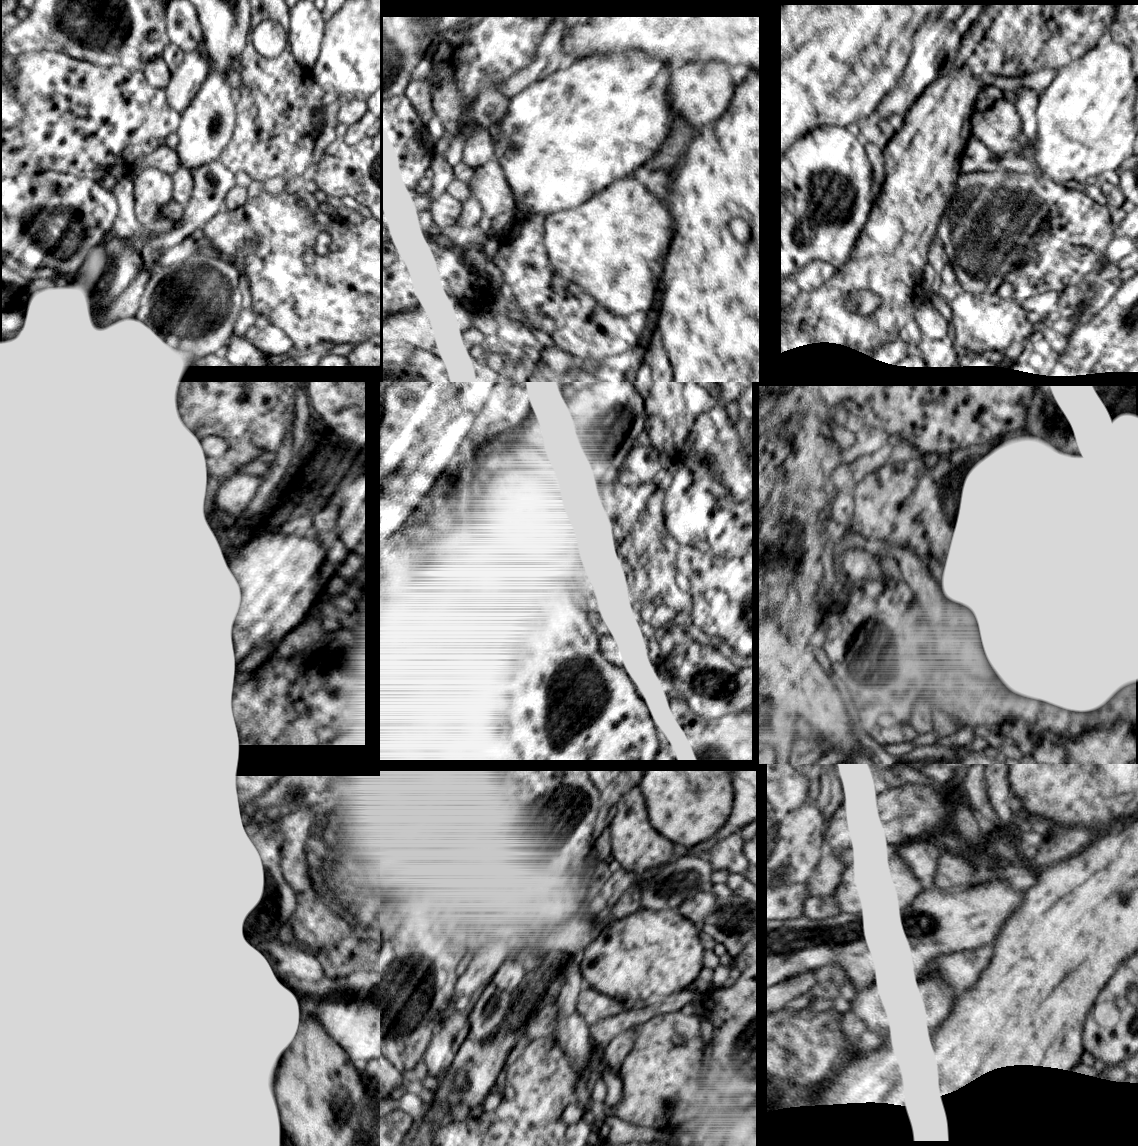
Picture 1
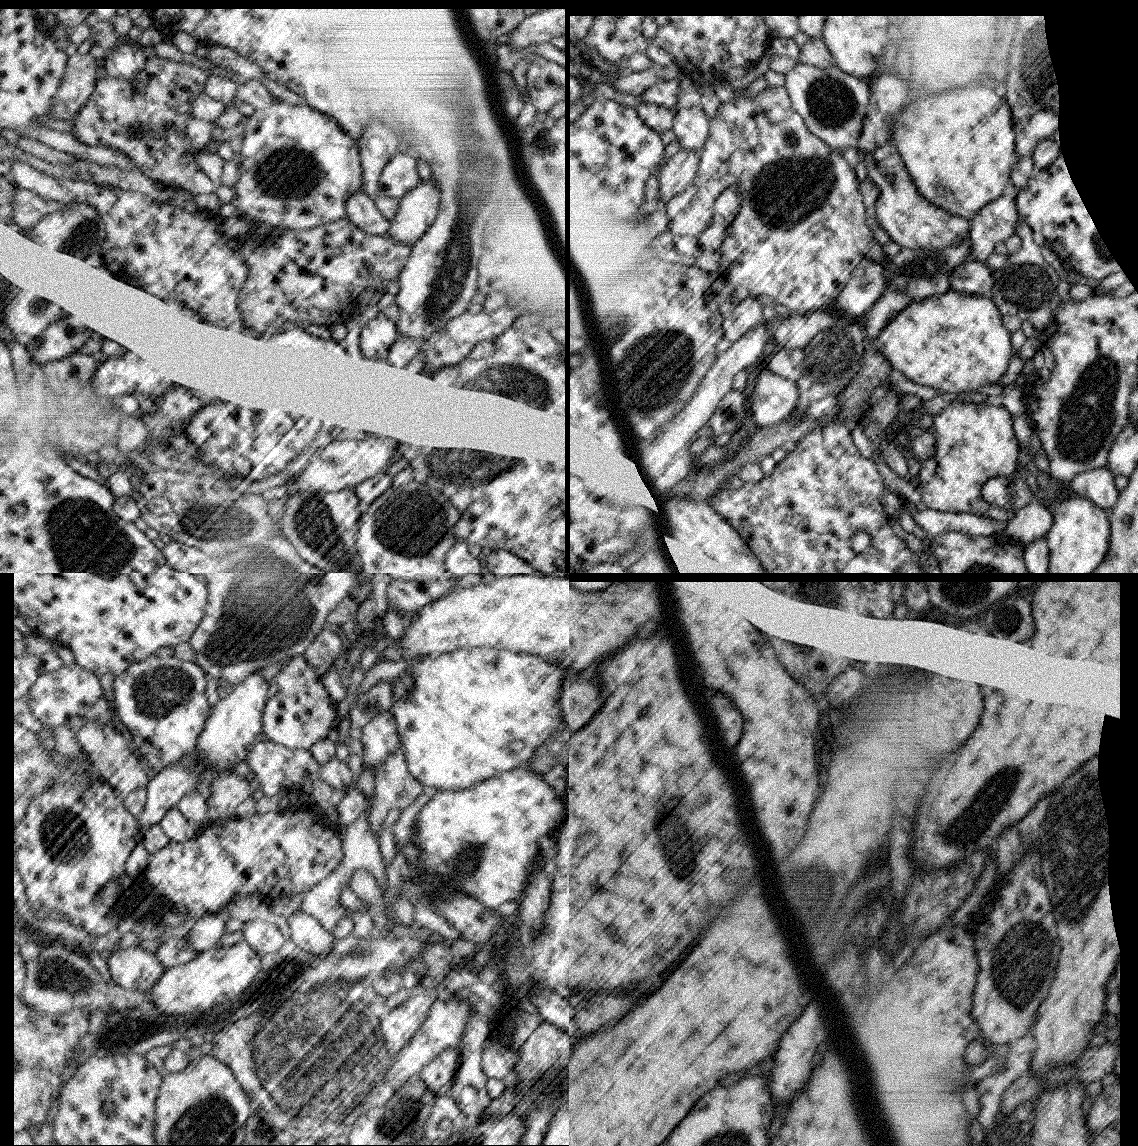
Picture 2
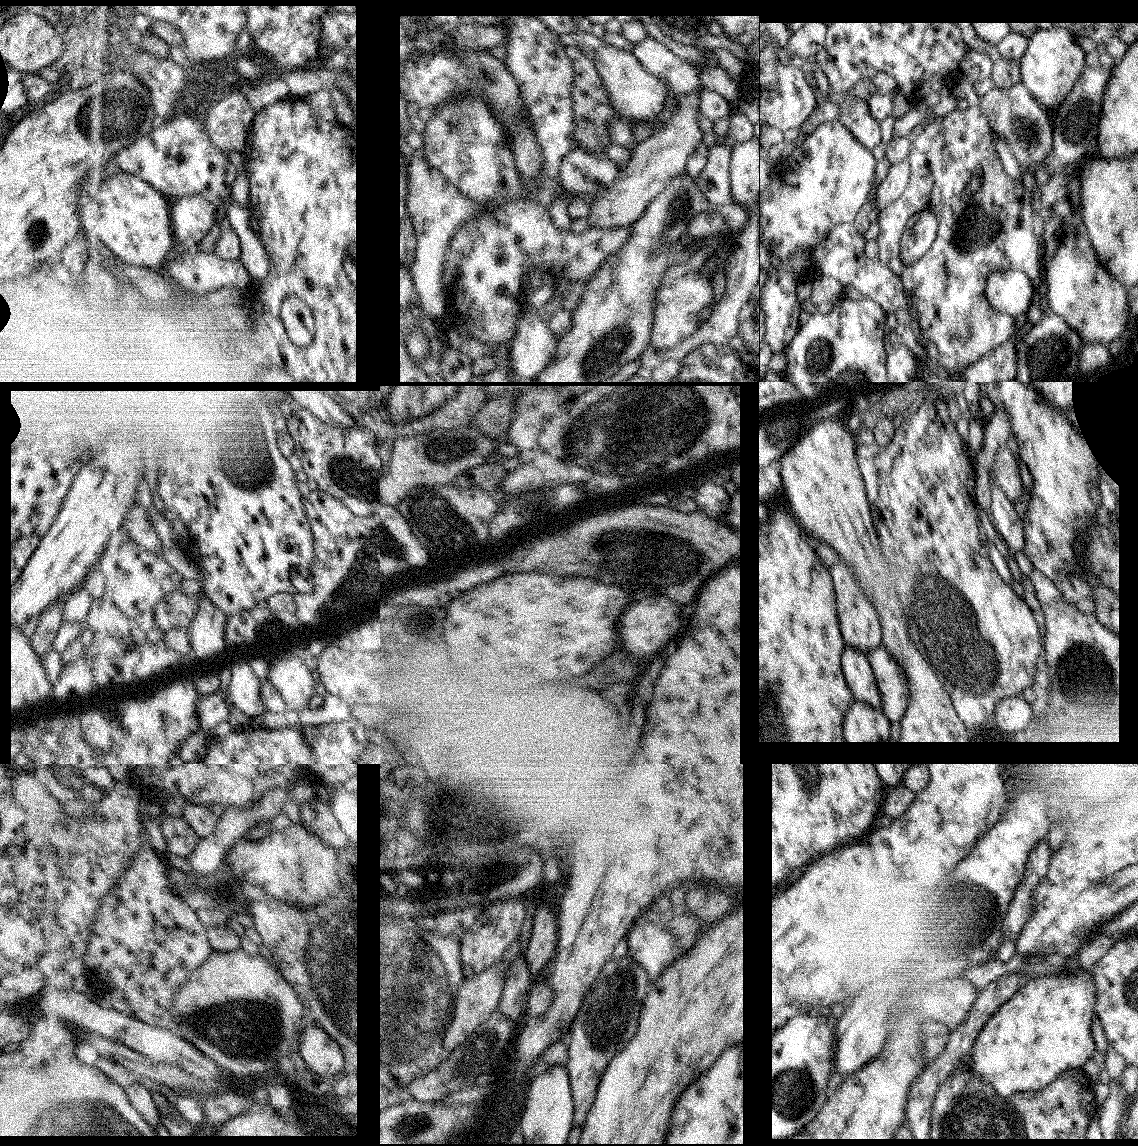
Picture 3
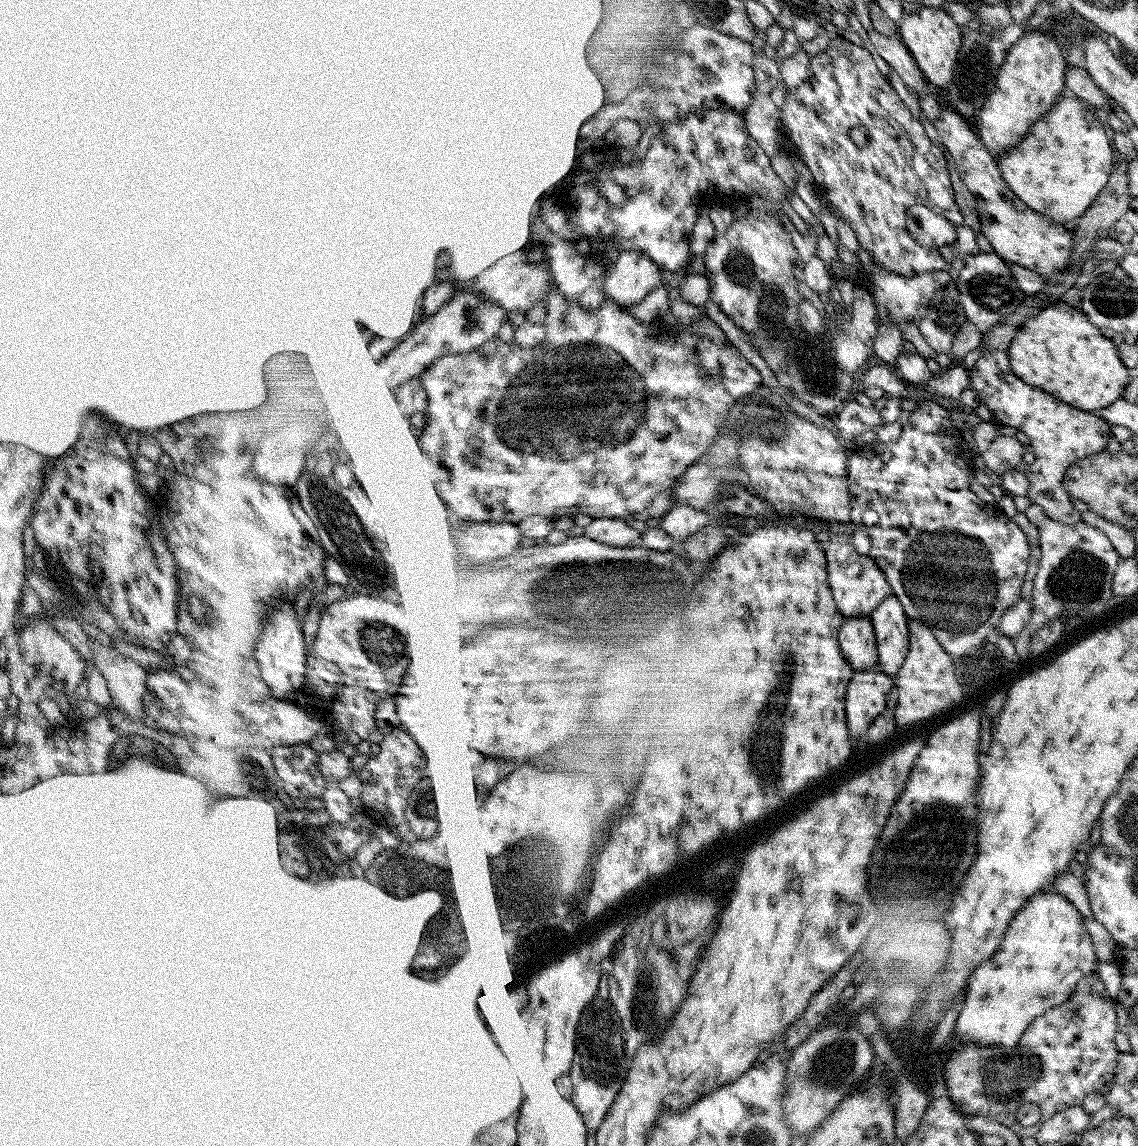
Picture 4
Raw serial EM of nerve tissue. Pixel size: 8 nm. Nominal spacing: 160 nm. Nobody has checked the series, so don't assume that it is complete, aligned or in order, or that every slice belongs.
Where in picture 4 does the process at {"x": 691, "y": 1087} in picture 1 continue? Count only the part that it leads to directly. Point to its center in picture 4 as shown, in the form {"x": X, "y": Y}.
{"x": 1061, "y": 434}

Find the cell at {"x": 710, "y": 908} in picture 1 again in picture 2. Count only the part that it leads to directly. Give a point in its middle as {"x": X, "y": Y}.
{"x": 974, "y": 278}

